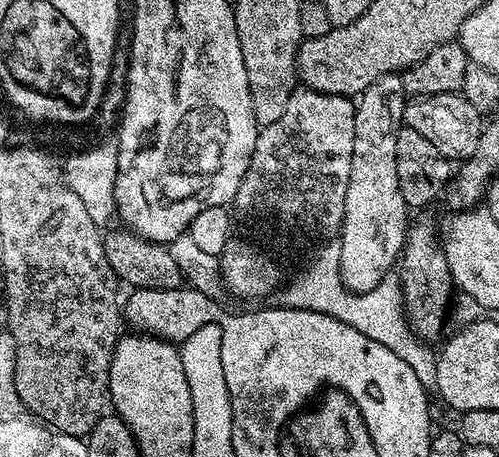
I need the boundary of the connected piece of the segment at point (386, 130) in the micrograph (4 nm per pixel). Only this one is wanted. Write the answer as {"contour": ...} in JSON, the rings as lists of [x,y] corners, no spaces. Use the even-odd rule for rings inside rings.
{"contour":[[[396,73],[381,76],[360,94],[356,102],[353,163],[349,163],[349,191],[345,191],[343,228],[337,234],[337,244],[341,247],[341,279],[345,287],[355,293],[368,293],[370,289],[377,287],[377,283],[381,283],[396,268],[403,246],[407,244],[409,207],[397,183],[397,137],[404,127],[406,102],[402,76]]]}

